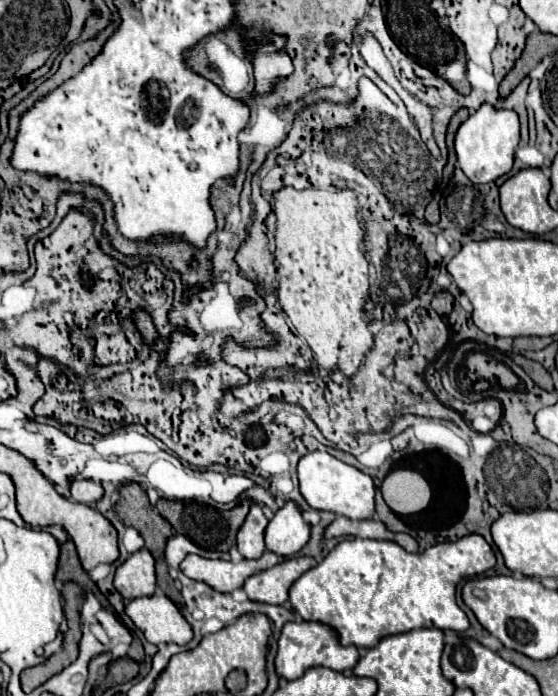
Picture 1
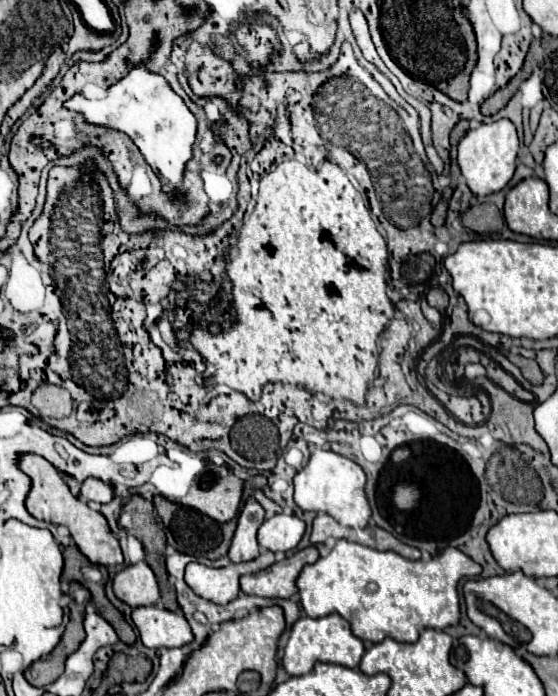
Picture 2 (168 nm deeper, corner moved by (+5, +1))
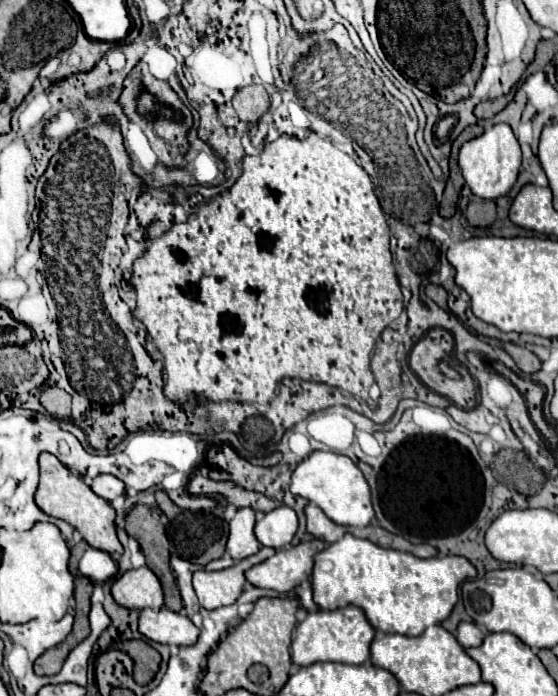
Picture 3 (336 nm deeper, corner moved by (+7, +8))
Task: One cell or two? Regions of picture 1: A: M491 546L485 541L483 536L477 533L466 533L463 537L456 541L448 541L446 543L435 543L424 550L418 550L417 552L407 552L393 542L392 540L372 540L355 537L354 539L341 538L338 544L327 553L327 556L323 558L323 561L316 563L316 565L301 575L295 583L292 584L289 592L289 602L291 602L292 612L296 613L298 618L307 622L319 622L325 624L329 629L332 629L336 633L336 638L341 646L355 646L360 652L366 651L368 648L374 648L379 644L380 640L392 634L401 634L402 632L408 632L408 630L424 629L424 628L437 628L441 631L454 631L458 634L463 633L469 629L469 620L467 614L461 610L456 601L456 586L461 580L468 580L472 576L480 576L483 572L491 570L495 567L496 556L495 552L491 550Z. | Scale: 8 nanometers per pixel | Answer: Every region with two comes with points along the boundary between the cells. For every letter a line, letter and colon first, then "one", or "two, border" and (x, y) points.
A: one

